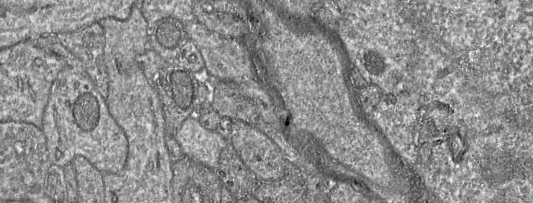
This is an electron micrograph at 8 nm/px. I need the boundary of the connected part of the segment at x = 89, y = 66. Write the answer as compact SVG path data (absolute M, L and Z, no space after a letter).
M99 22L69 33L56 35L59 42L81 60L86 74L104 98L108 95L108 75L104 63L104 30Z

